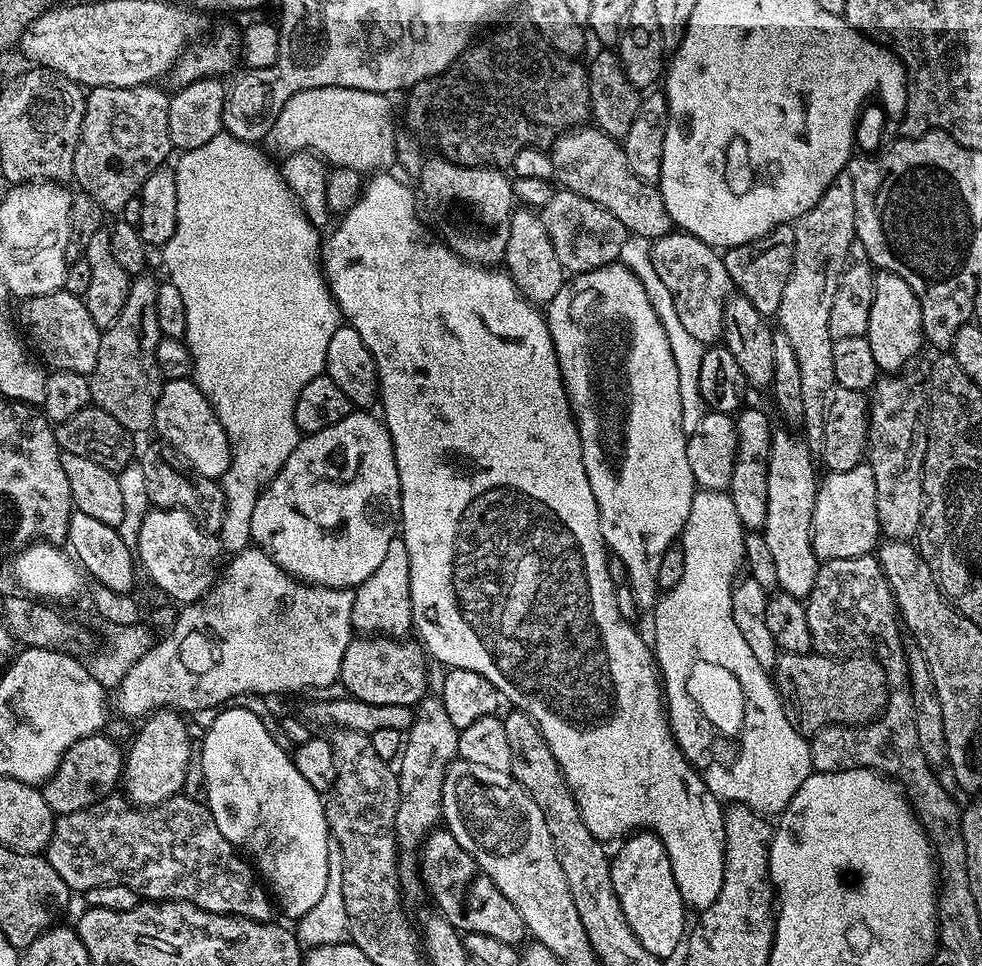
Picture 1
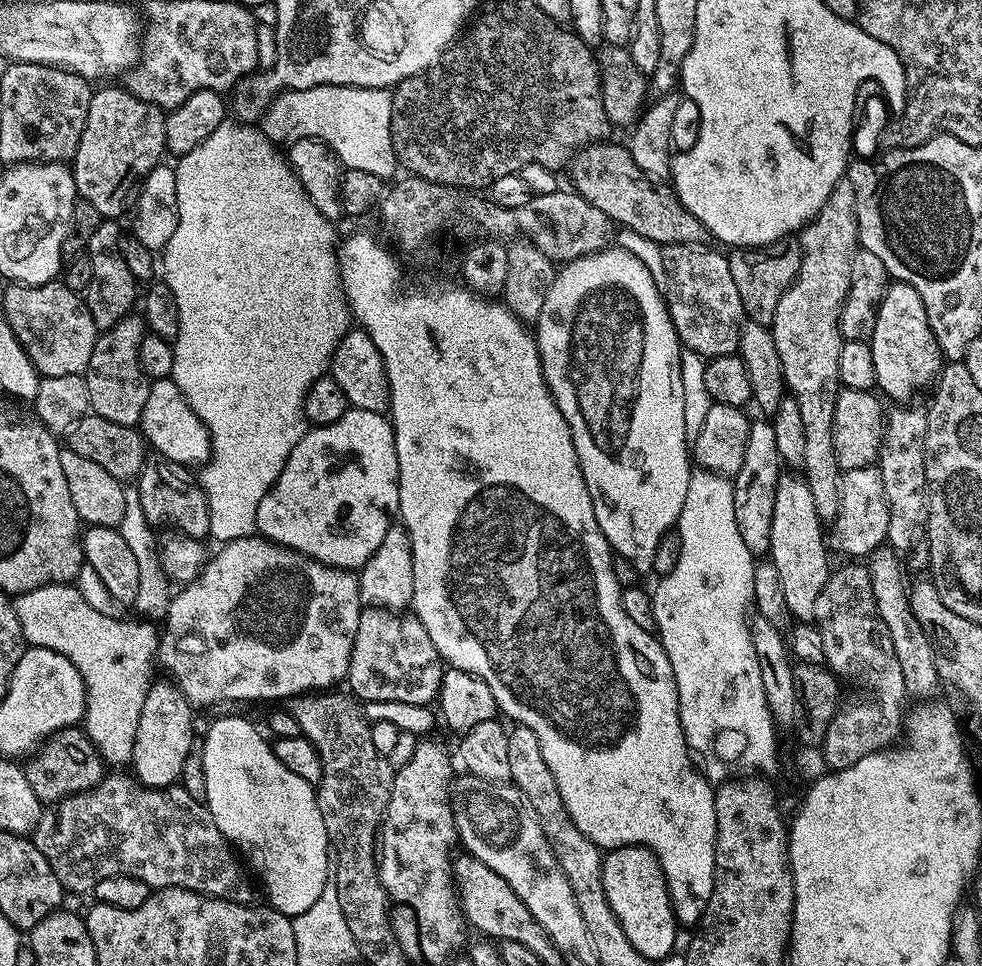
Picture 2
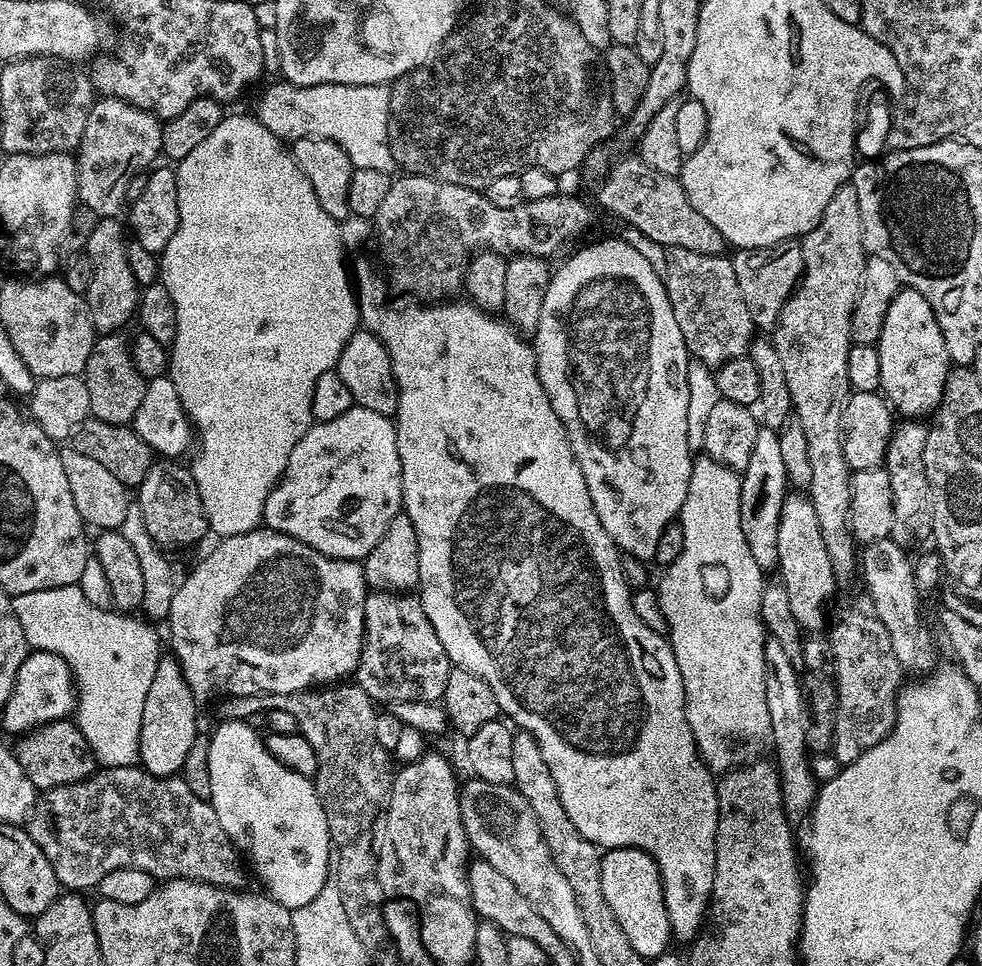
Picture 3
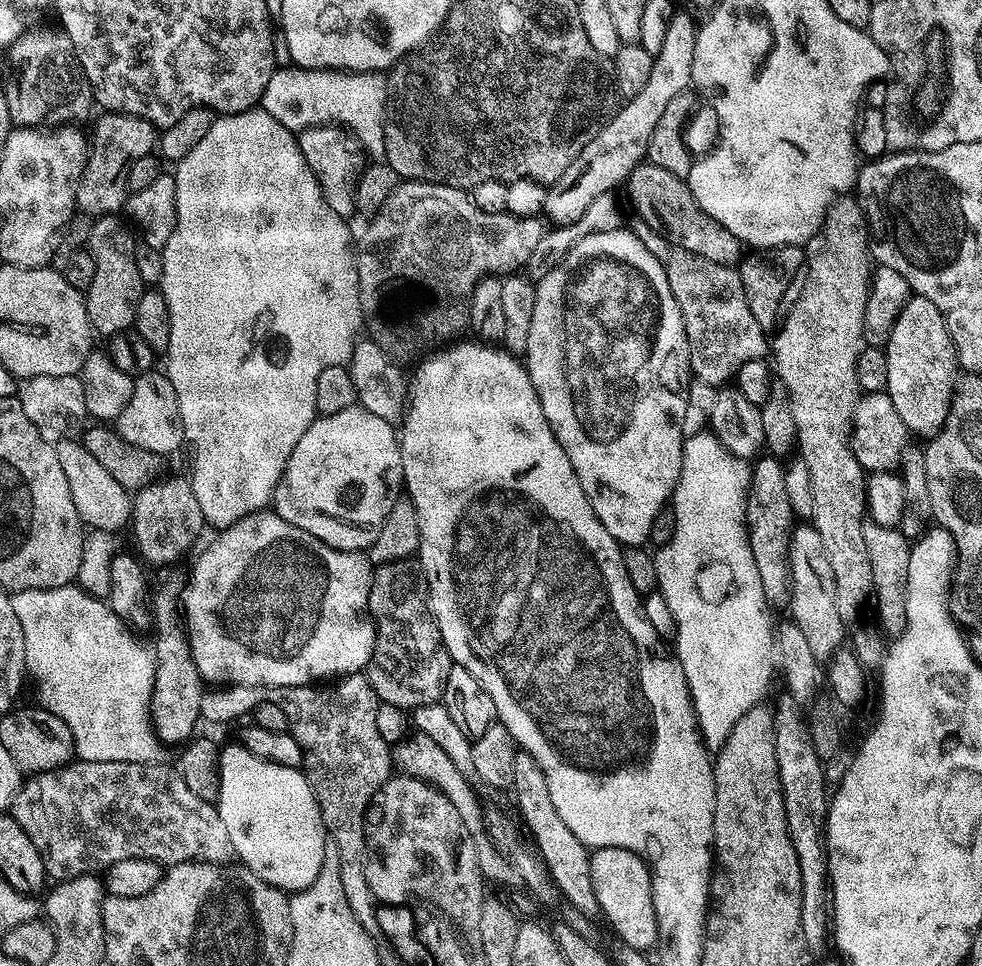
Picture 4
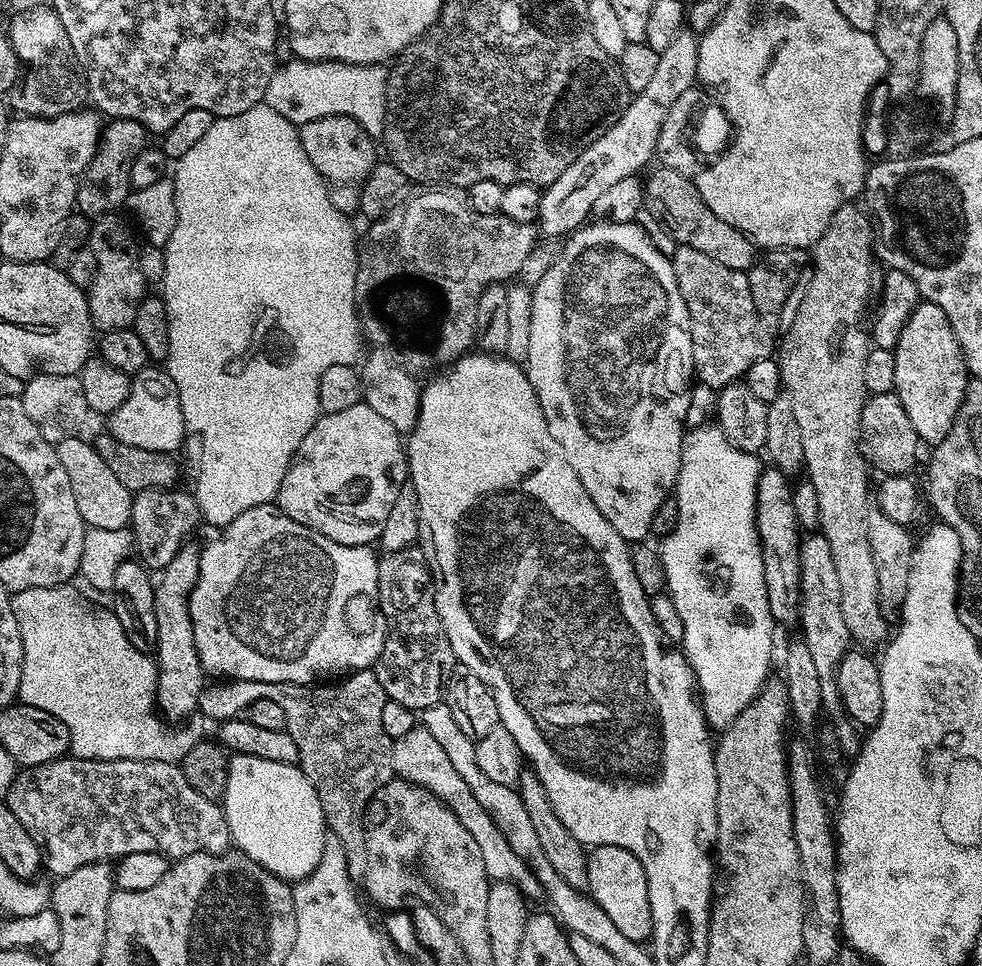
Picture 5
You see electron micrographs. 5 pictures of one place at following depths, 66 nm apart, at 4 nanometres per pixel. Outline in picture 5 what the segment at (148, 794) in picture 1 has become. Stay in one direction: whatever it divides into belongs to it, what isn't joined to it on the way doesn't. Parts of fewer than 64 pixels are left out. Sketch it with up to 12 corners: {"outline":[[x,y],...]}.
{"outline":[[199,543],[159,573],[154,610],[156,703],[165,717],[197,711],[206,673],[188,596]]}

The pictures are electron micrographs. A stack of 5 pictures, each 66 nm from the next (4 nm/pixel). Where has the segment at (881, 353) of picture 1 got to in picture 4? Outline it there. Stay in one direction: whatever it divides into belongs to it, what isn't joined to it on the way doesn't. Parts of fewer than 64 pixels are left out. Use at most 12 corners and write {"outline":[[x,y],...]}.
{"outline":[[930,298],[890,330],[886,391],[913,437],[946,422],[956,347]]}

